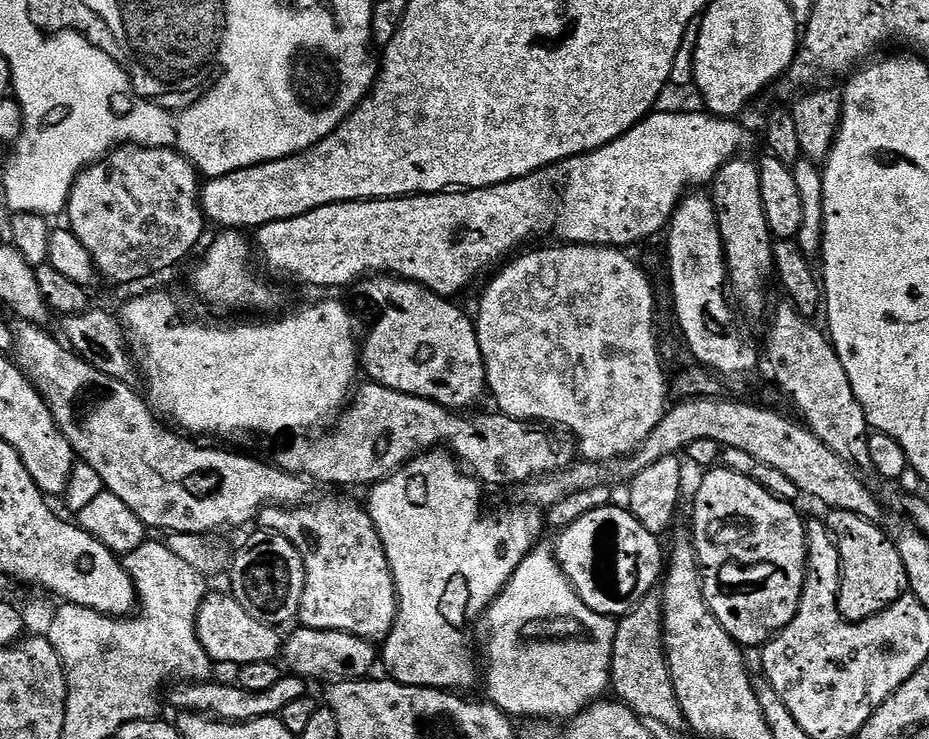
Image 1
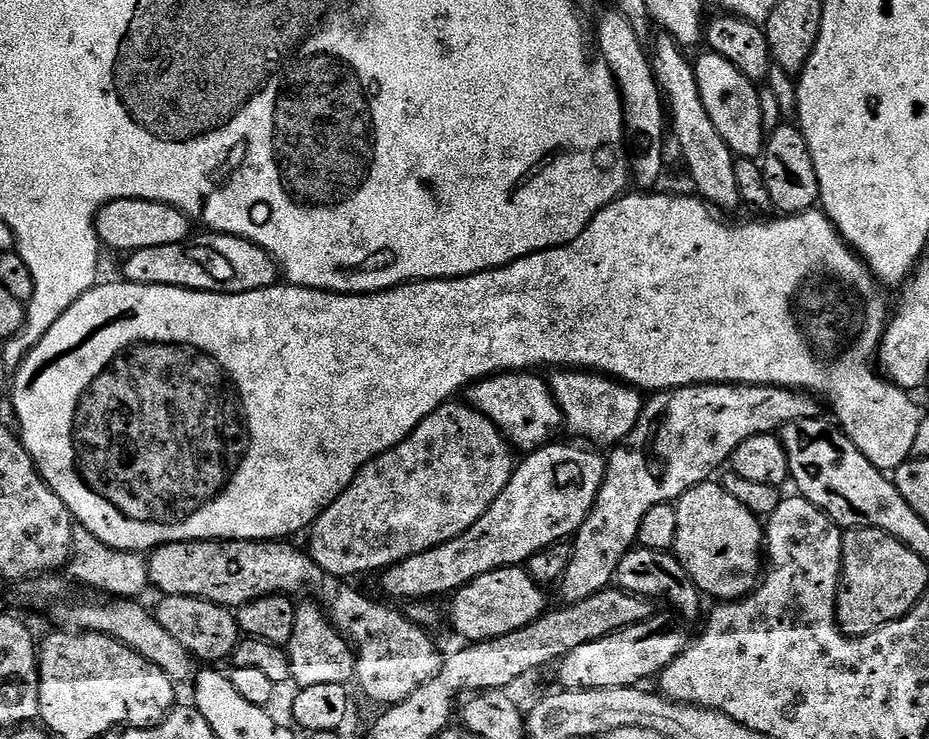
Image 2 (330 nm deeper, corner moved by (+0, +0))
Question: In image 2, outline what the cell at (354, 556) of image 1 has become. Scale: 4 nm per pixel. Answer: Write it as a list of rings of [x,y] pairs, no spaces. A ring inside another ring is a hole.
[[[307,603],[296,604],[294,634],[290,634],[290,642],[286,645],[291,683],[296,684],[297,689],[326,684],[351,685],[356,675],[356,654],[351,643],[332,627],[331,620],[319,604]]]

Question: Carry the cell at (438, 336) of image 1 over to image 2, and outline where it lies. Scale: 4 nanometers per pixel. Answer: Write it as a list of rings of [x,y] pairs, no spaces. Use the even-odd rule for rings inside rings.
[[[531,371],[500,372],[487,380],[478,381],[466,392],[467,403],[490,418],[513,449],[520,451],[521,448],[524,454],[553,443],[555,436],[552,435],[564,428],[564,415],[554,398],[549,381],[540,376],[543,375]]]

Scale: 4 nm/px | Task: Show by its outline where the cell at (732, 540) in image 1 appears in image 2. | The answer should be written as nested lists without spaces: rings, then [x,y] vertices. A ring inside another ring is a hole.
[[[720,482],[695,484],[687,494],[675,501],[678,514],[678,534],[674,554],[690,574],[705,597],[717,596],[720,602],[738,600],[748,595],[762,579],[762,553],[765,551],[764,528],[761,517],[750,514],[742,502],[734,499]]]

